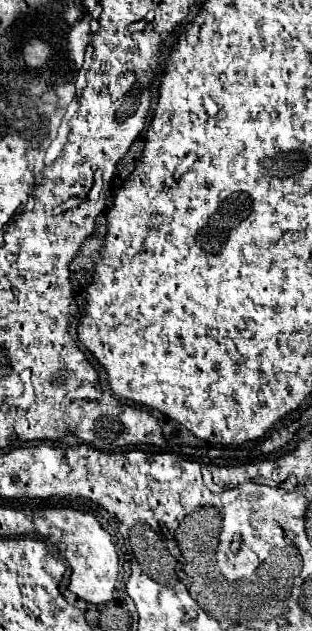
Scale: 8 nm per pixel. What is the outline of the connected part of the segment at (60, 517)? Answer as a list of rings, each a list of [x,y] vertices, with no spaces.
[[[55,508],[55,510],[37,510],[33,514],[33,522],[43,538],[47,534],[51,542],[61,546],[63,556],[67,558],[67,564],[73,570],[69,582],[69,590],[73,594],[95,606],[113,600],[113,590],[119,576],[119,558],[109,532],[101,528],[95,516],[71,508]]]

